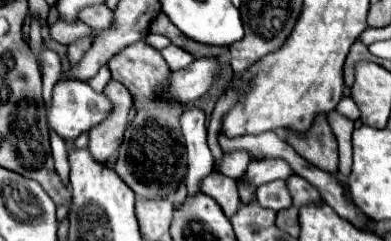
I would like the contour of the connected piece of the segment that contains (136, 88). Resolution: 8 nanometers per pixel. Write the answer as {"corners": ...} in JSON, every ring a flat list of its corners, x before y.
{"corners":[[143,41,125,47,107,65,111,69,113,79,121,81,129,89,135,103,135,117,133,123,125,129,125,137,119,147,119,155,117,161,113,163,113,169,133,189,137,197,143,199,173,197,179,183,183,183,187,177,185,141,181,137,179,123,181,113,187,109,187,105,177,105,177,101,171,103,161,101,161,97,157,97,157,89,161,89,161,85,169,81,171,71,165,65,161,53]]}

